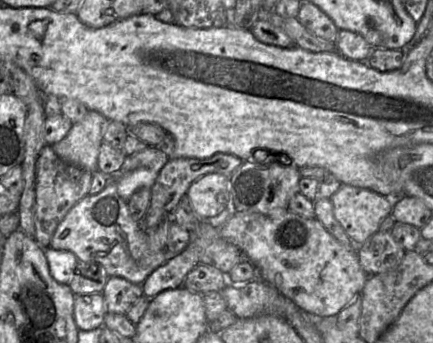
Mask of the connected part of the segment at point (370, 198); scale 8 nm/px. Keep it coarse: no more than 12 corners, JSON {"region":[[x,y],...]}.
{"region":[[342,184],[329,198],[354,246],[378,231],[393,199]]}

